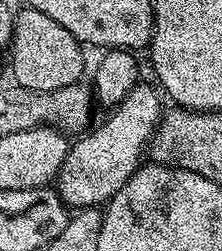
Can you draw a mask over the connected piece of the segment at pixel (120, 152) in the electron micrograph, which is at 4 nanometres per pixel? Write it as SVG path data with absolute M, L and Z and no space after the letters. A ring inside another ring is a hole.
M135 86L99 128L96 126L90 133L80 134L76 138L79 140L76 143L74 140L68 146L67 156L57 176L58 193L68 208L82 209L106 204L123 188L125 181L129 181L129 177L133 177L133 173L139 170L151 135L165 110L160 92L152 87Z

